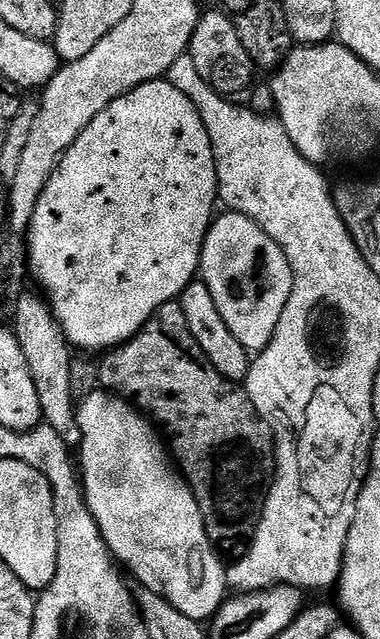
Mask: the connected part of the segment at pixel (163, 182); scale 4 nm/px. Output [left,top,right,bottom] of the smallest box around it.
[26,80,218,352]

